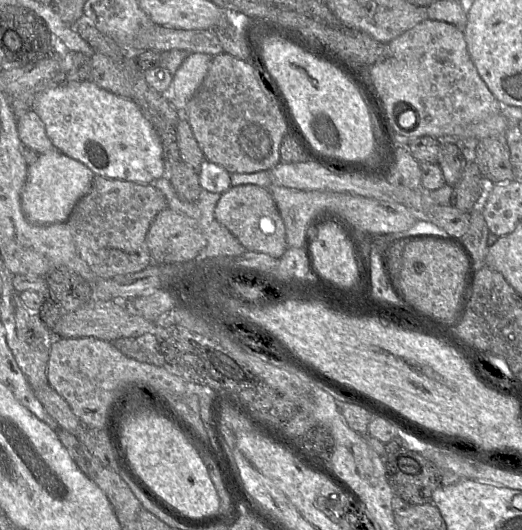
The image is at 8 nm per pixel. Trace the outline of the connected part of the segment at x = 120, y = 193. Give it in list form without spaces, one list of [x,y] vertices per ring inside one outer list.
[[[95,175],[91,190],[75,205],[67,223],[80,257],[98,279],[107,279],[136,273],[152,264],[146,235],[155,217],[167,207],[165,196],[150,184]]]

